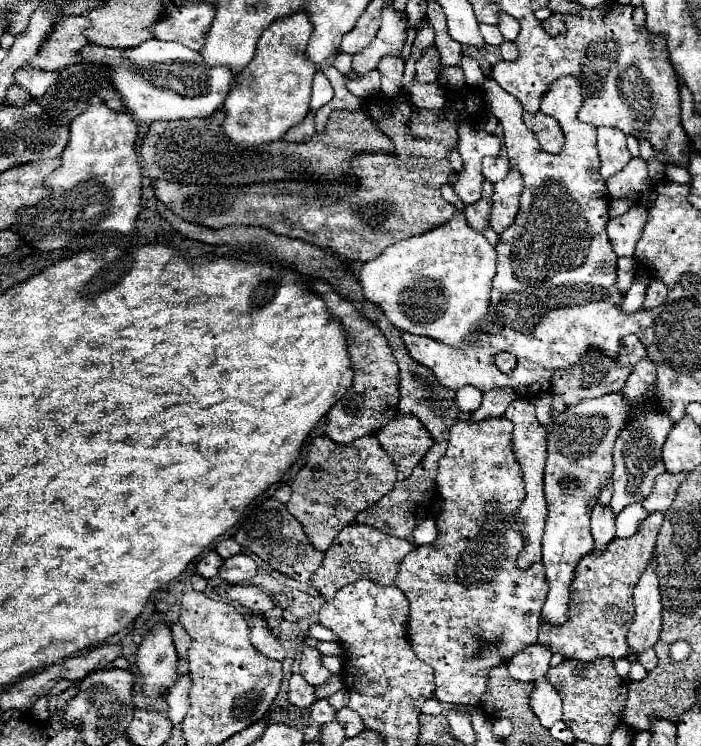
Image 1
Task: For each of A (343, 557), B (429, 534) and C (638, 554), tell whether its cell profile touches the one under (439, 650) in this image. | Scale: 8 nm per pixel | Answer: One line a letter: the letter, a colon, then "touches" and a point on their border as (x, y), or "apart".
A: touches (401, 563)
B: touches (436, 534)
C: touches (537, 631)

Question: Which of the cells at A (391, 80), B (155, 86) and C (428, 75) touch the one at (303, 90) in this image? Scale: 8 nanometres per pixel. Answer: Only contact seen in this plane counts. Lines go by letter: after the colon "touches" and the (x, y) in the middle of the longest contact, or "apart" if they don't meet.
A: apart
B: touches (228, 93)
C: apart

